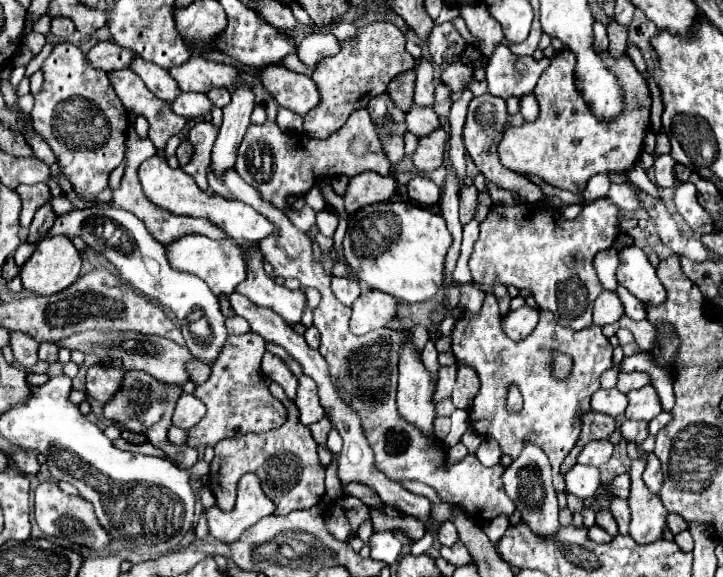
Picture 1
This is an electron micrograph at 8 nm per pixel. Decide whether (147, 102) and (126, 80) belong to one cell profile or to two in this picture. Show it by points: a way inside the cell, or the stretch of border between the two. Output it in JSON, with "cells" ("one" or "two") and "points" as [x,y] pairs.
{"cells":"one","points":[[129,95]]}

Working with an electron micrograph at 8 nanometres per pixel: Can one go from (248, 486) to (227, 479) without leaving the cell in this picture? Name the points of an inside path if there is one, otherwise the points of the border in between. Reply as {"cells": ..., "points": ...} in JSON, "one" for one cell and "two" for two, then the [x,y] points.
{"cells":"two","points":[[216,504],[225,511],[232,509],[237,498],[238,482],[247,473],[252,473],[260,479],[264,494],[276,505],[275,515]]}

